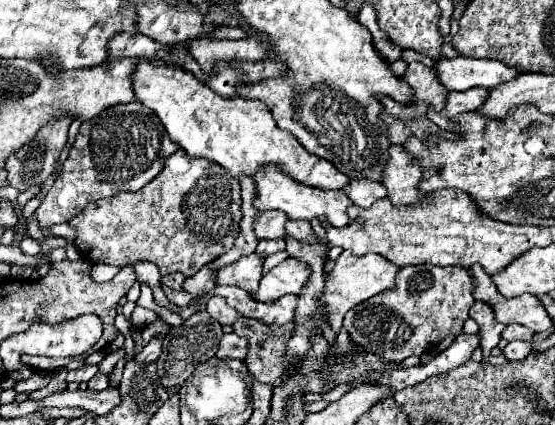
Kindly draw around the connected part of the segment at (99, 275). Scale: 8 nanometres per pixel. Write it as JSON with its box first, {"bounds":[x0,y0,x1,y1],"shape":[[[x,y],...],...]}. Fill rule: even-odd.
{"bounds":[91,265,121,283],"shape":[[[93,265],[91,269],[91,279],[95,279],[97,283],[105,283],[109,281],[111,277],[115,277],[115,273],[119,271],[121,267],[113,267],[113,265]]]}

